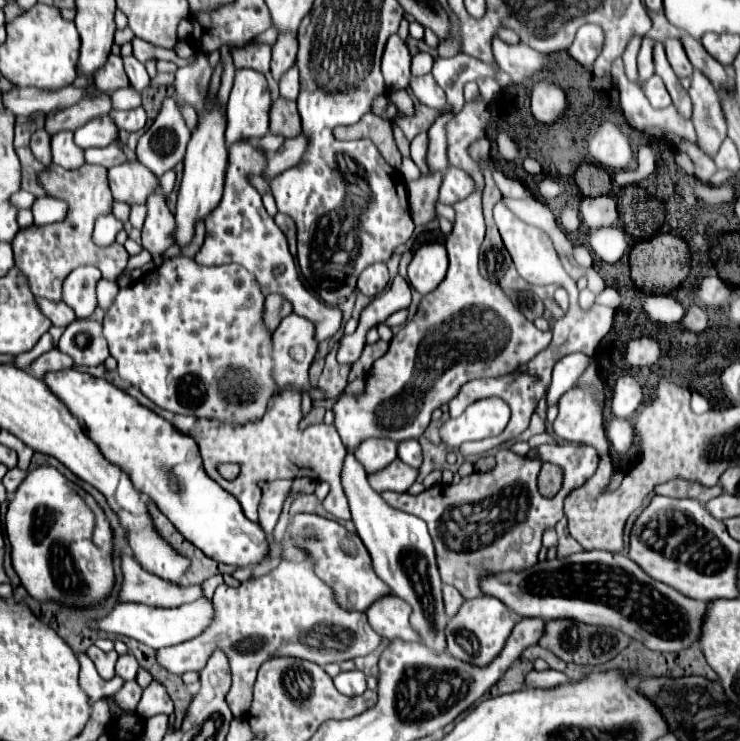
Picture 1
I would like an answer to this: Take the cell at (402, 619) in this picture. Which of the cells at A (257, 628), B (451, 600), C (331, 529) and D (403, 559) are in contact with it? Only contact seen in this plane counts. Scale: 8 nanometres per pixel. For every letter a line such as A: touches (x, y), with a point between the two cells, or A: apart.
A: touches (373, 628)
B: apart
C: touches (377, 601)
D: touches (411, 615)

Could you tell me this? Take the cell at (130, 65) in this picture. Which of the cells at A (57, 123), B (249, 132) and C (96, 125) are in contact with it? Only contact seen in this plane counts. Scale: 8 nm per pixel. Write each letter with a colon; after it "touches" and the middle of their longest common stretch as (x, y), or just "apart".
A: apart
B: apart
C: apart

